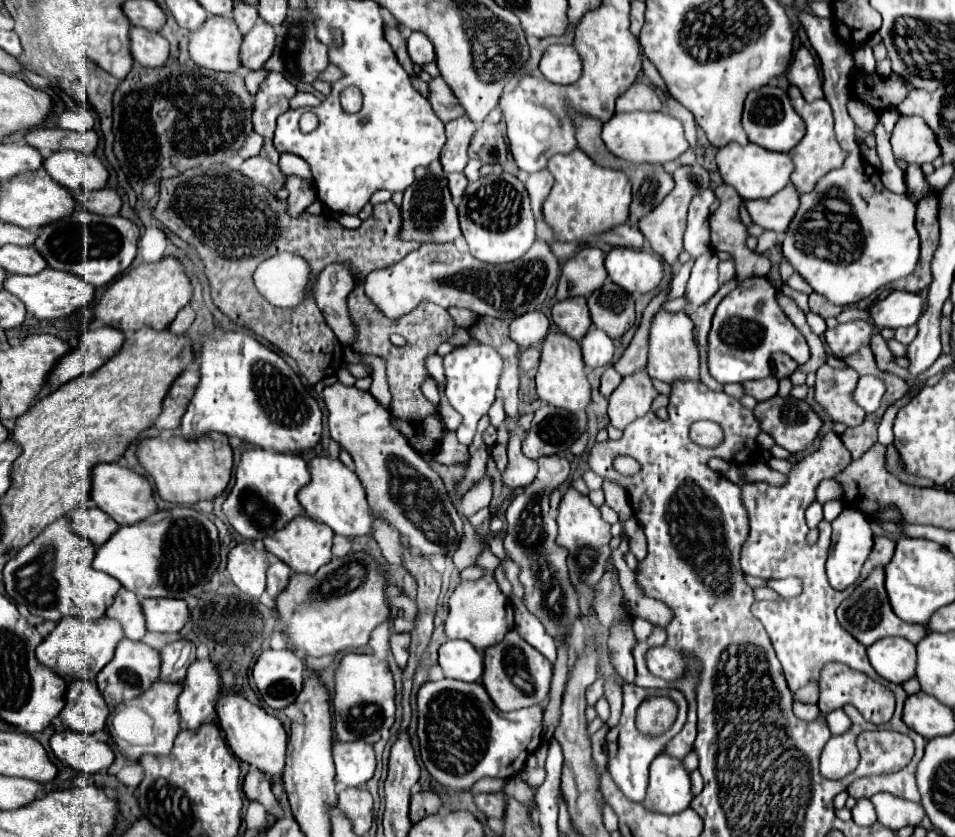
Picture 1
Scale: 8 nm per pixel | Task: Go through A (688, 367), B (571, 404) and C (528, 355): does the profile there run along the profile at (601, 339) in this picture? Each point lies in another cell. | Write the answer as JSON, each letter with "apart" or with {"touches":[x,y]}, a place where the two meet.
{"A":"apart","B":{"touches":[581,352]},"C":"apart"}

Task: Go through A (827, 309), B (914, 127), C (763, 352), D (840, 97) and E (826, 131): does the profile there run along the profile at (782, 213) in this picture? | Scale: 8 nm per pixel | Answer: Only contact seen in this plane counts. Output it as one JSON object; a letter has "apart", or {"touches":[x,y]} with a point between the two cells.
{"A":"apart","B":"apart","C":"apart","D":{"touches":[793,216]},"E":{"touches":[795,187]}}

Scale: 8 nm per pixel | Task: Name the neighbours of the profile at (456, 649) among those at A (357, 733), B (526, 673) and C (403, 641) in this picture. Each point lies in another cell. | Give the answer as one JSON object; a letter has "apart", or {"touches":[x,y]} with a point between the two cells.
{"A":"apart","B":{"touches":[483,666]},"C":"apart"}

